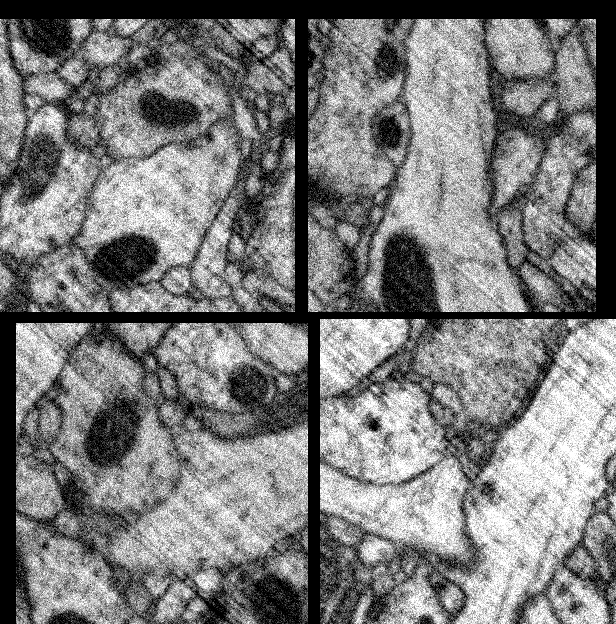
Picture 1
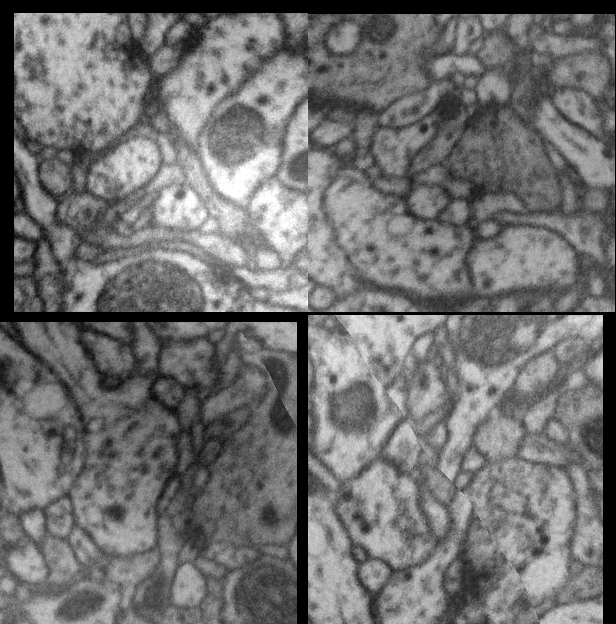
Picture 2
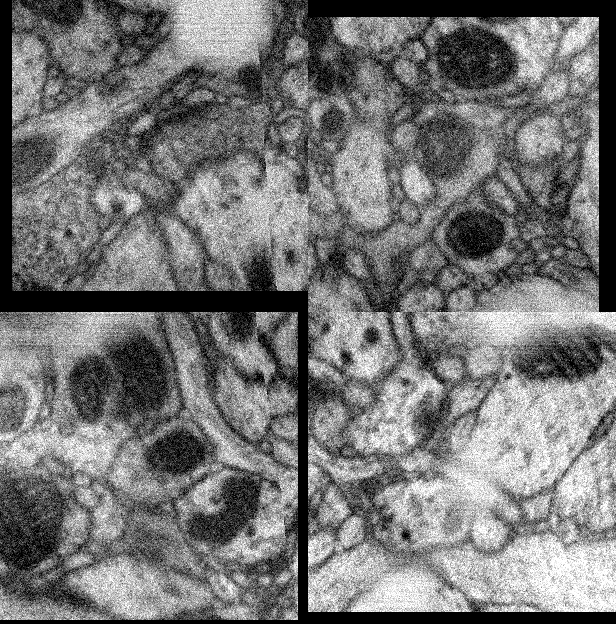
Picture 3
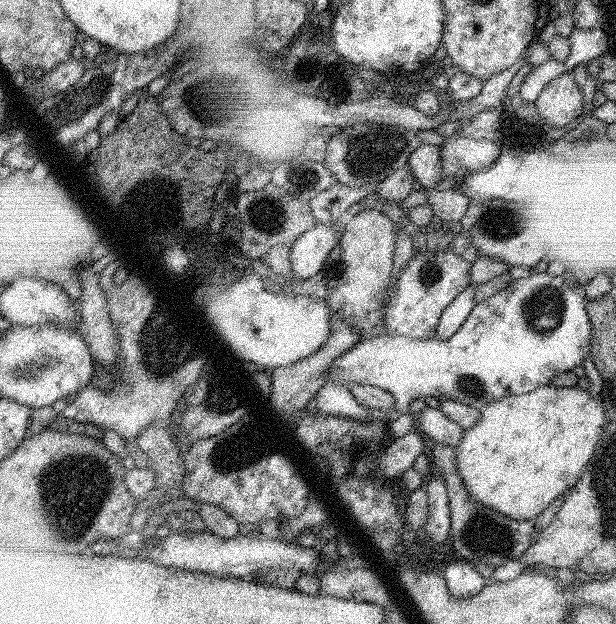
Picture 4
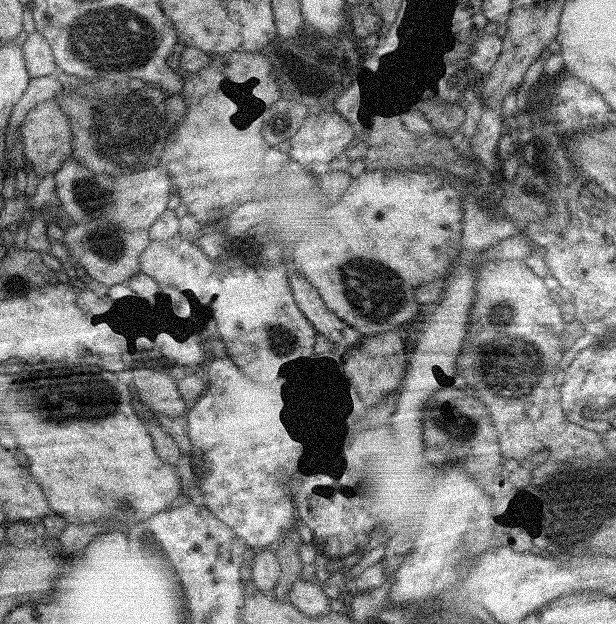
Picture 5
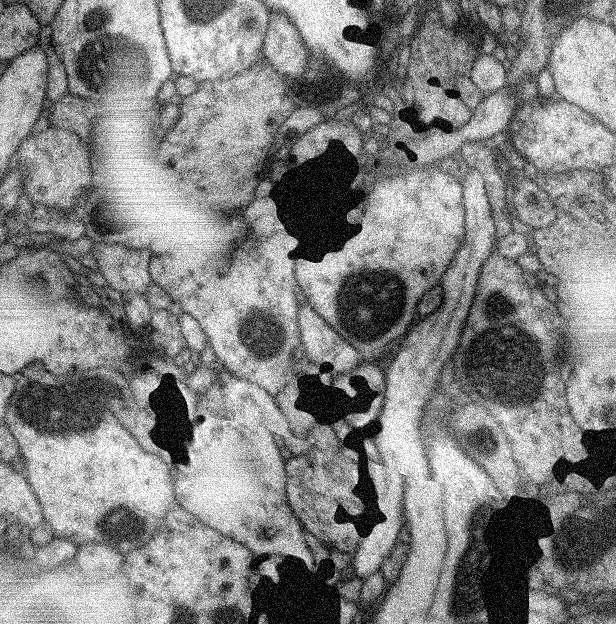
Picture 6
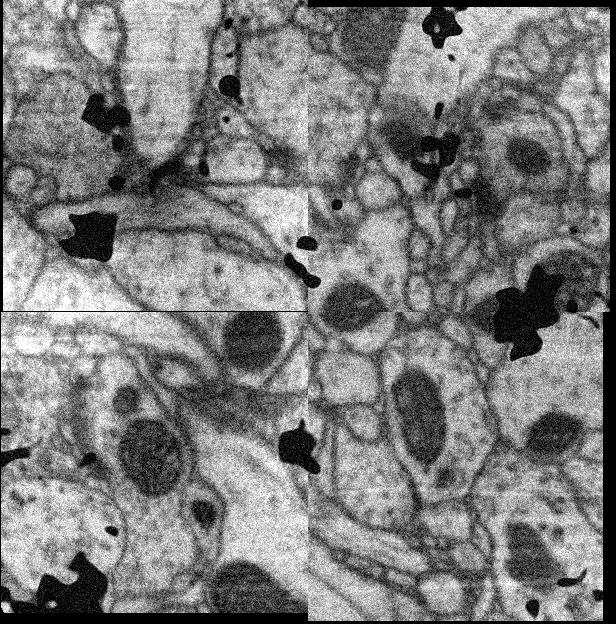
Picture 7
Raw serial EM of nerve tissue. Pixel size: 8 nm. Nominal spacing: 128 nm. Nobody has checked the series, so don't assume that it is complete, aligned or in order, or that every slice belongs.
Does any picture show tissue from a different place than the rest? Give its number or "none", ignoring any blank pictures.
2

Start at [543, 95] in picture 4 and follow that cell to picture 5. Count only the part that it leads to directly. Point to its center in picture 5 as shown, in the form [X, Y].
[47, 137]

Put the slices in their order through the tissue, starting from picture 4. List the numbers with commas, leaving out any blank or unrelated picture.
4, 3, 5, 6, 7, 1

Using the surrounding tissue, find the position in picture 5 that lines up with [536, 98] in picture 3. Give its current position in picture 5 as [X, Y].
[54, 66]

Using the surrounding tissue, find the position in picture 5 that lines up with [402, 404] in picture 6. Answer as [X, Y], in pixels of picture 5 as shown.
[418, 390]

